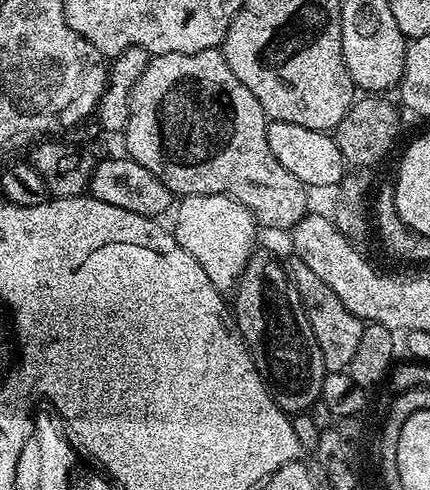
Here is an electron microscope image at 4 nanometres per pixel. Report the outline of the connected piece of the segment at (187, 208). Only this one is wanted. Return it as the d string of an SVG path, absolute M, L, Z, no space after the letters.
M224 195L183 196L175 212L176 220L172 225L175 240L202 266L216 289L222 294L233 291L256 250L254 244L258 225L252 212L237 200Z

